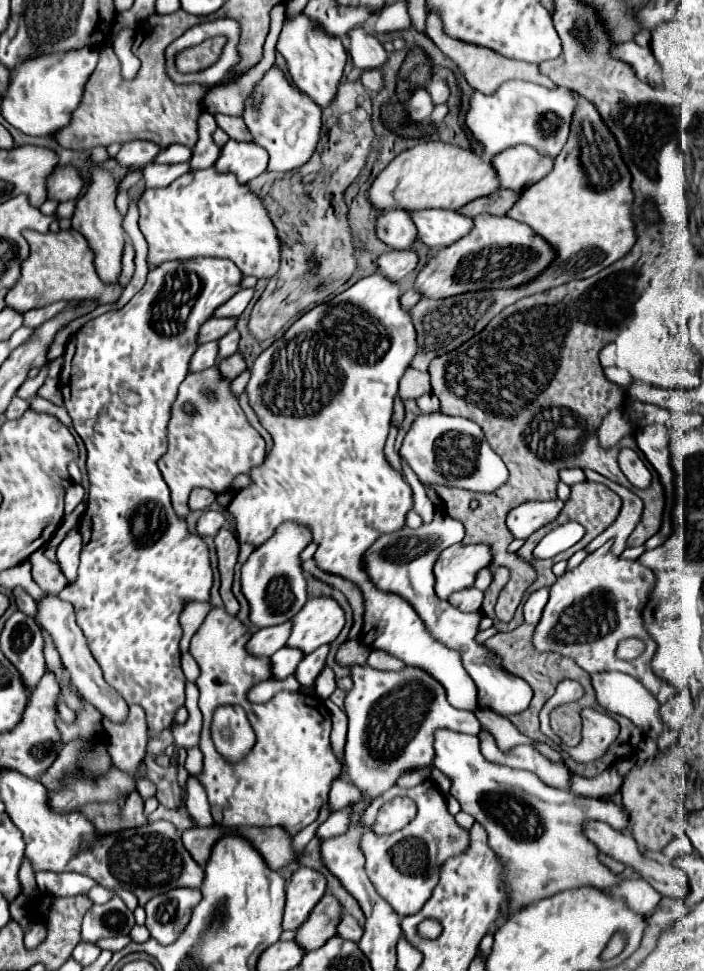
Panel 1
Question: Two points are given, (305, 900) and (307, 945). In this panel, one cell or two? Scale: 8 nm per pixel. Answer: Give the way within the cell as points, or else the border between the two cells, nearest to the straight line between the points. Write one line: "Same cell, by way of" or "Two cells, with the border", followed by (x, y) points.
Two cells, with the border (296, 930), (298, 930), (302, 923), (306, 922), (312, 909), (318, 904), (318, 901), (322, 900), (326, 892)

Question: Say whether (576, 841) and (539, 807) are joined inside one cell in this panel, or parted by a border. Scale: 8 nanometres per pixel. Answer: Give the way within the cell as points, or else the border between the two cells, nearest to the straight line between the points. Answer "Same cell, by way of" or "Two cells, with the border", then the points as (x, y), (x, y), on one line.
Same cell, by way of (571, 838)

